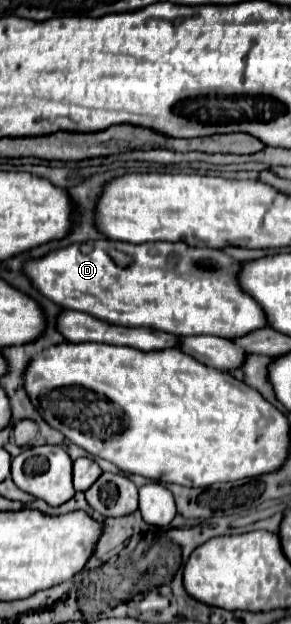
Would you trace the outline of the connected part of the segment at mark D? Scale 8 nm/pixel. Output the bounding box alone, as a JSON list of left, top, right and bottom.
[24,239,266,339]

